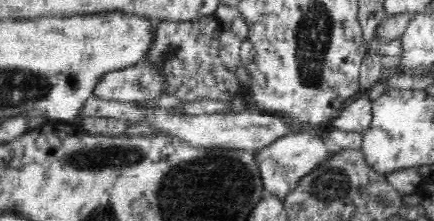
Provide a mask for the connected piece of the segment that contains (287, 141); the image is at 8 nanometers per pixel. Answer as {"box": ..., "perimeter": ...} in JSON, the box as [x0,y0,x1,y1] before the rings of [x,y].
{"box":[252,129,331,198],"perimeter":[[[297,129],[288,135],[278,136],[262,148],[254,149],[252,154],[259,169],[263,190],[278,198],[289,195],[302,177],[306,177],[308,172],[316,169],[331,154],[317,133],[313,134],[307,130],[301,132]]]}

